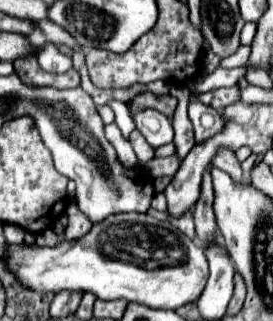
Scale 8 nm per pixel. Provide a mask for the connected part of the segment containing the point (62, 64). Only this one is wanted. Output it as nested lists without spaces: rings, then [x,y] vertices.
[[[46,44],[42,48],[42,52],[38,54],[38,64],[44,72],[52,72],[52,74],[64,74],[66,70],[72,68],[72,60],[60,54],[54,44]]]

